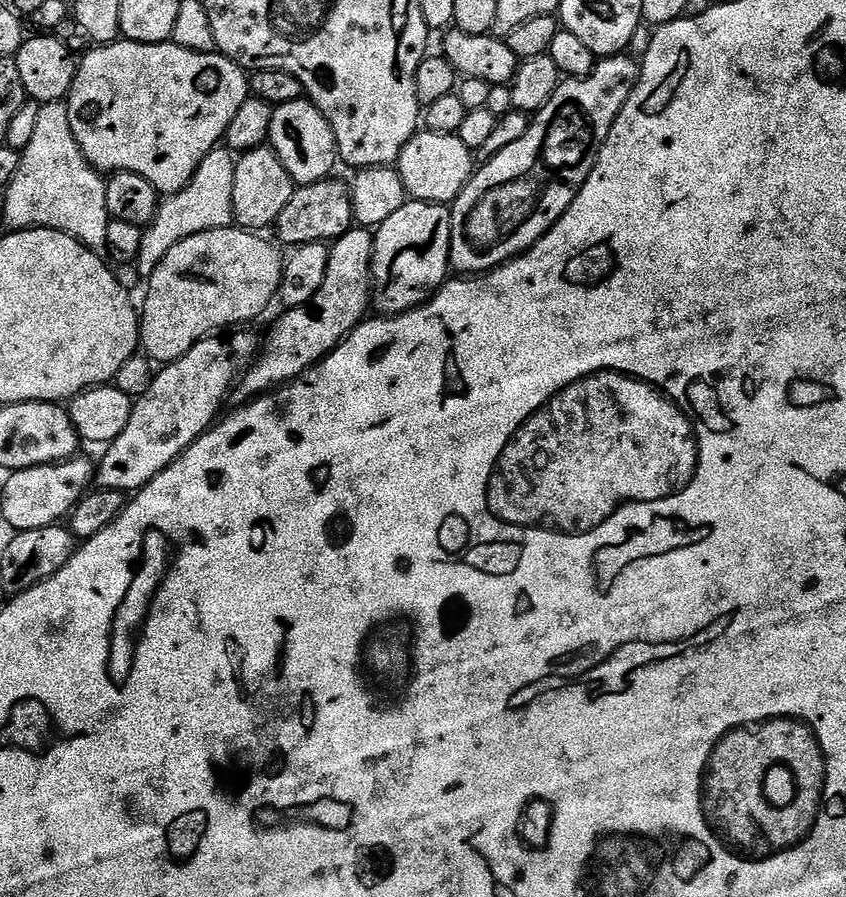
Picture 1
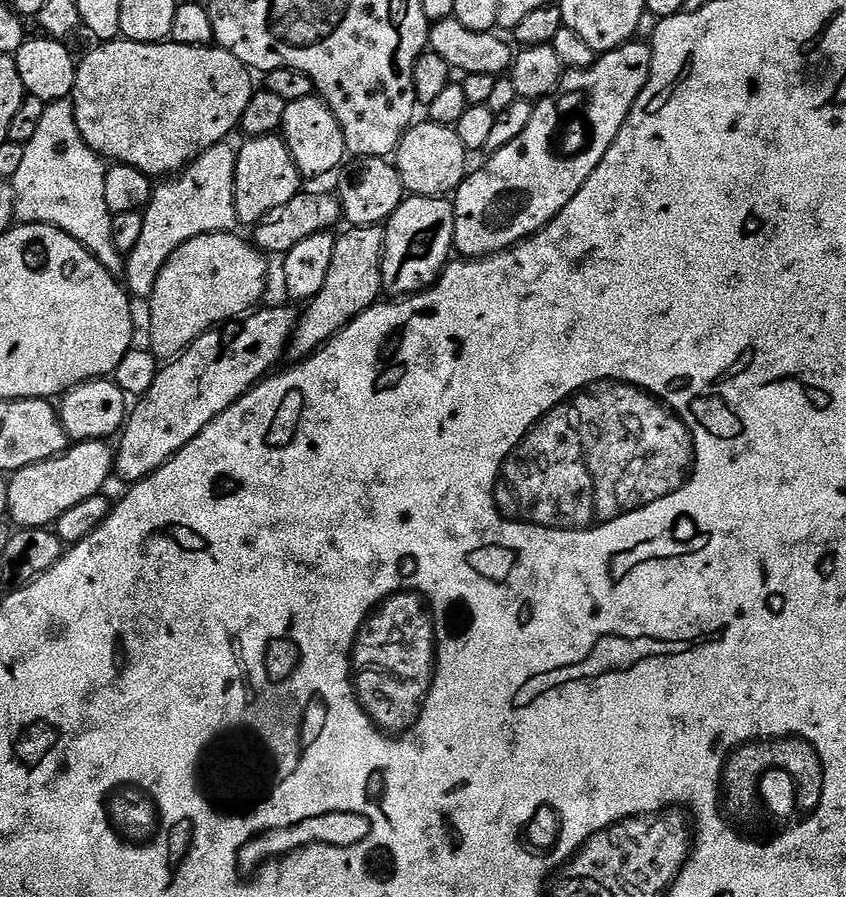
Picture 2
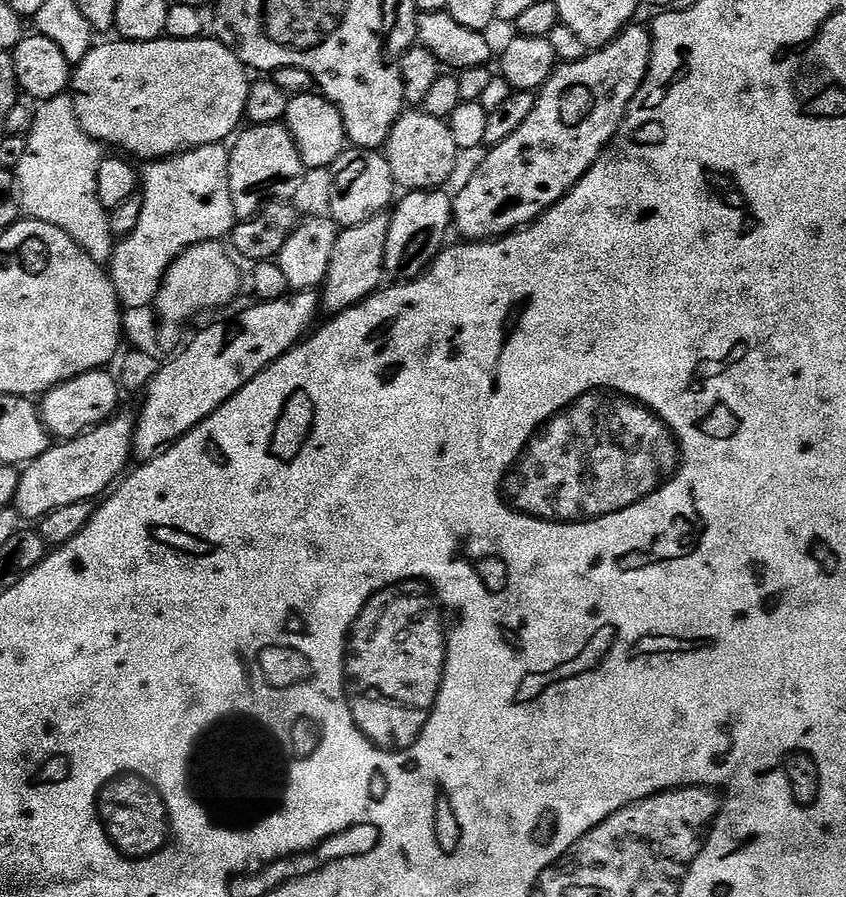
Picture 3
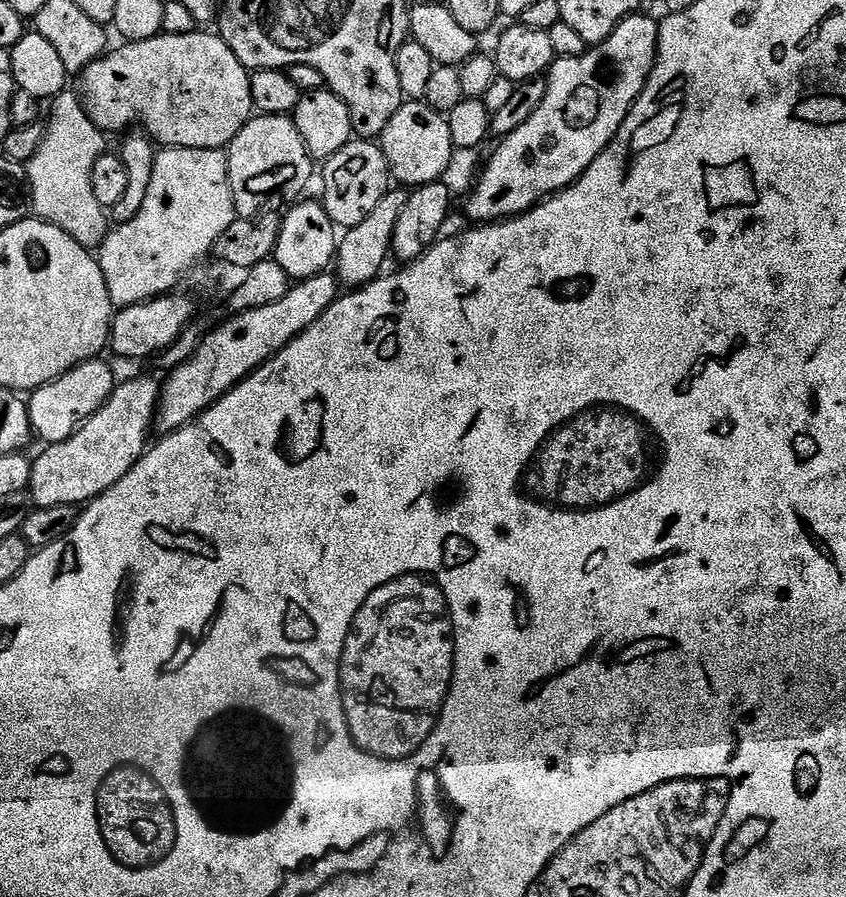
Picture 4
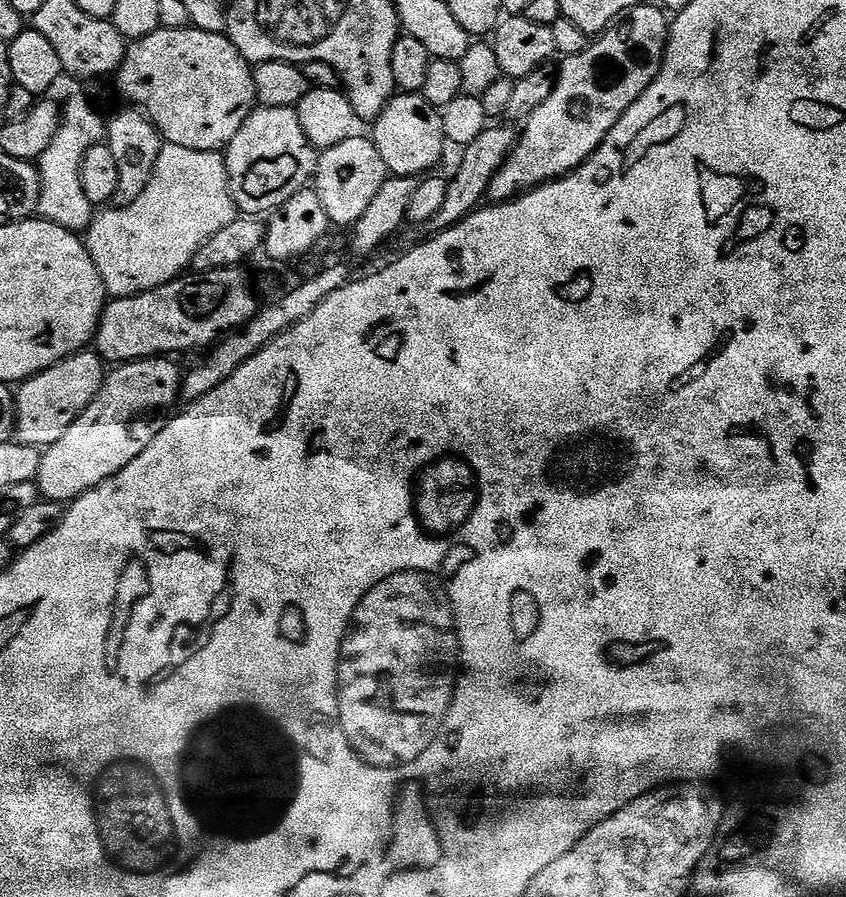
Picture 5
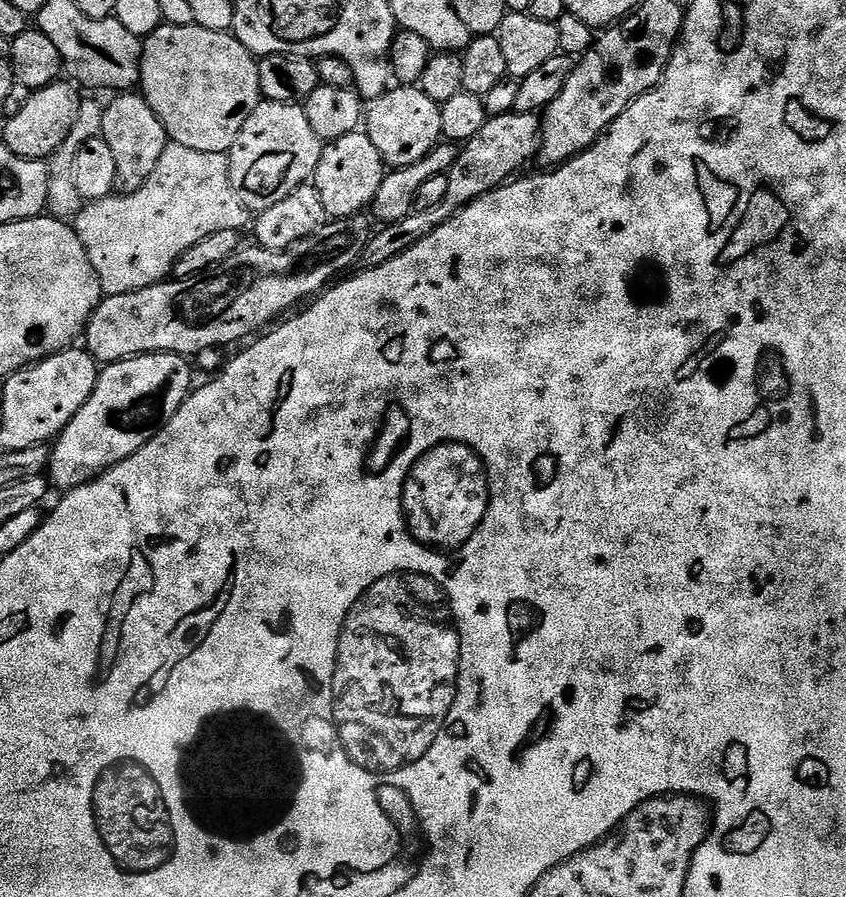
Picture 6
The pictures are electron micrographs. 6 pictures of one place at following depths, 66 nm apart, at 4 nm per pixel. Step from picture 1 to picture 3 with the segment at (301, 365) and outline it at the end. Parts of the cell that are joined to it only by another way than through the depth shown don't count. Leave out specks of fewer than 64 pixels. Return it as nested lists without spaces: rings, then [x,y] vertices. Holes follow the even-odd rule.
[[[381,214],[338,234],[338,242],[334,242],[334,258],[330,258],[330,270],[322,285],[322,308],[325,313],[345,312],[380,291],[386,280],[384,259],[391,222],[391,215]]]

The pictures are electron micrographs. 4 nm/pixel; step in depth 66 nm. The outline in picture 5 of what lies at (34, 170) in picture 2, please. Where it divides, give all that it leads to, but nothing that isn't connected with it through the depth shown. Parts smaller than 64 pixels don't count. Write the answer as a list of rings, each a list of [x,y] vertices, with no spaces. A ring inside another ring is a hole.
[[[72,96],[62,104],[62,121],[54,142],[38,161],[40,170],[39,215],[66,230],[87,233],[94,219],[94,205],[82,190],[82,162],[94,146],[105,143],[106,116],[84,96]]]

